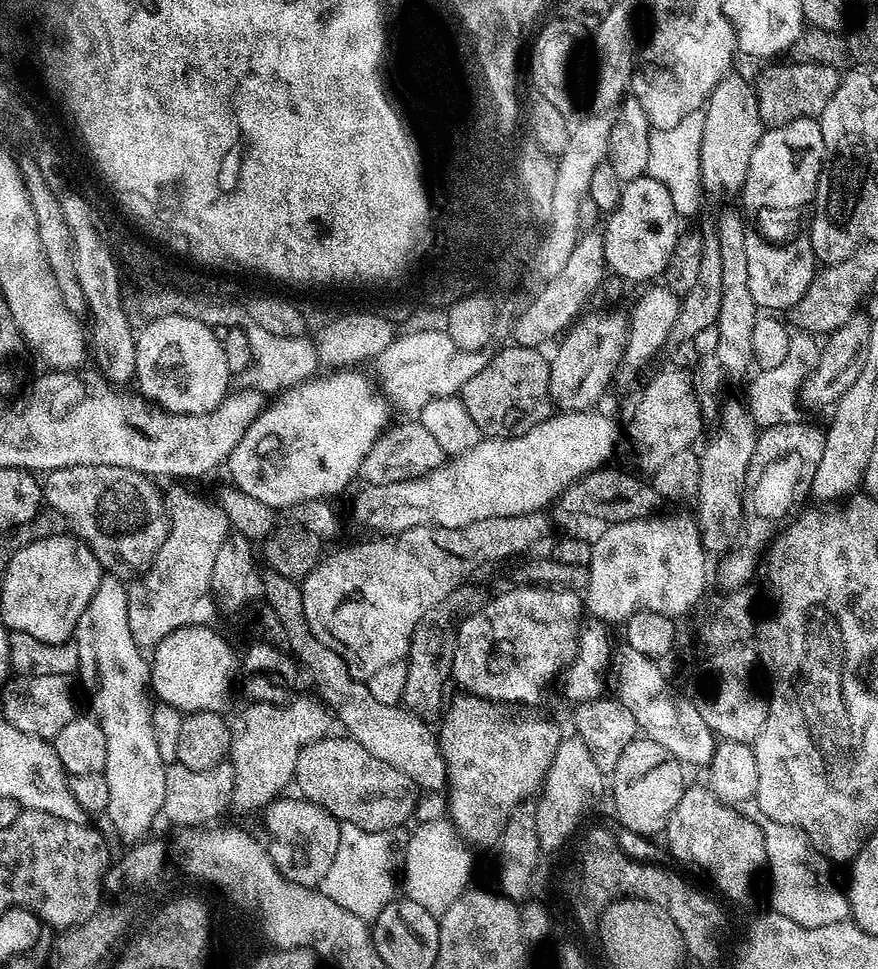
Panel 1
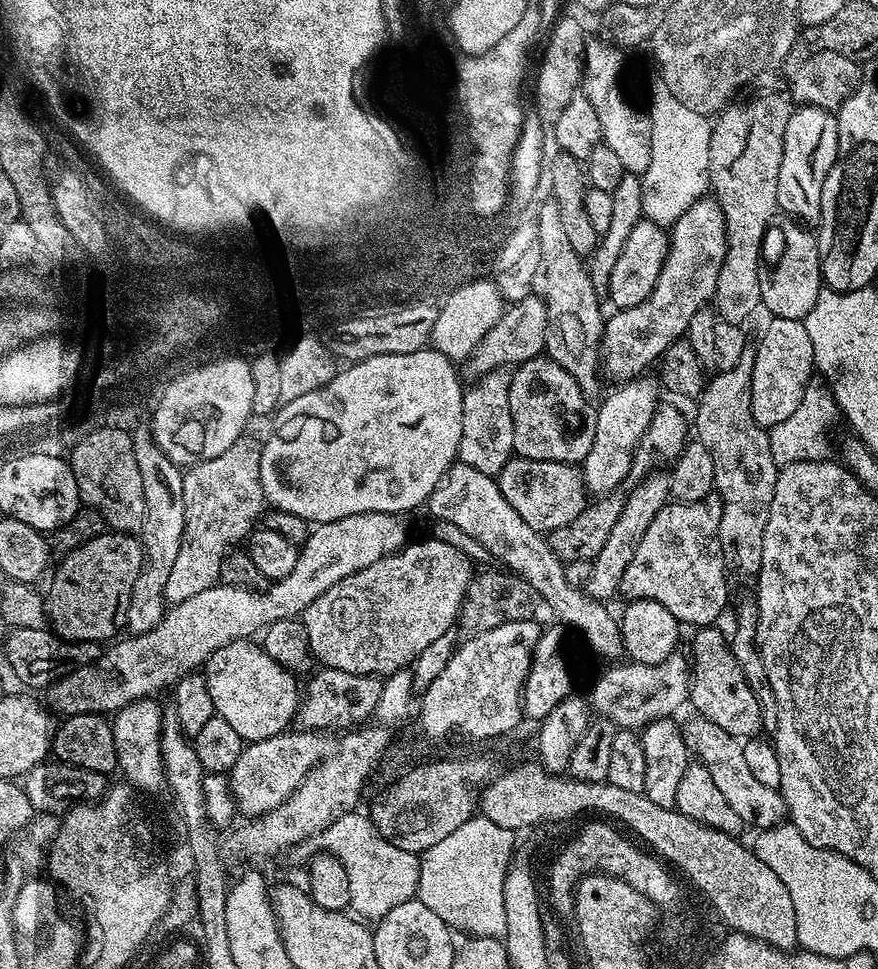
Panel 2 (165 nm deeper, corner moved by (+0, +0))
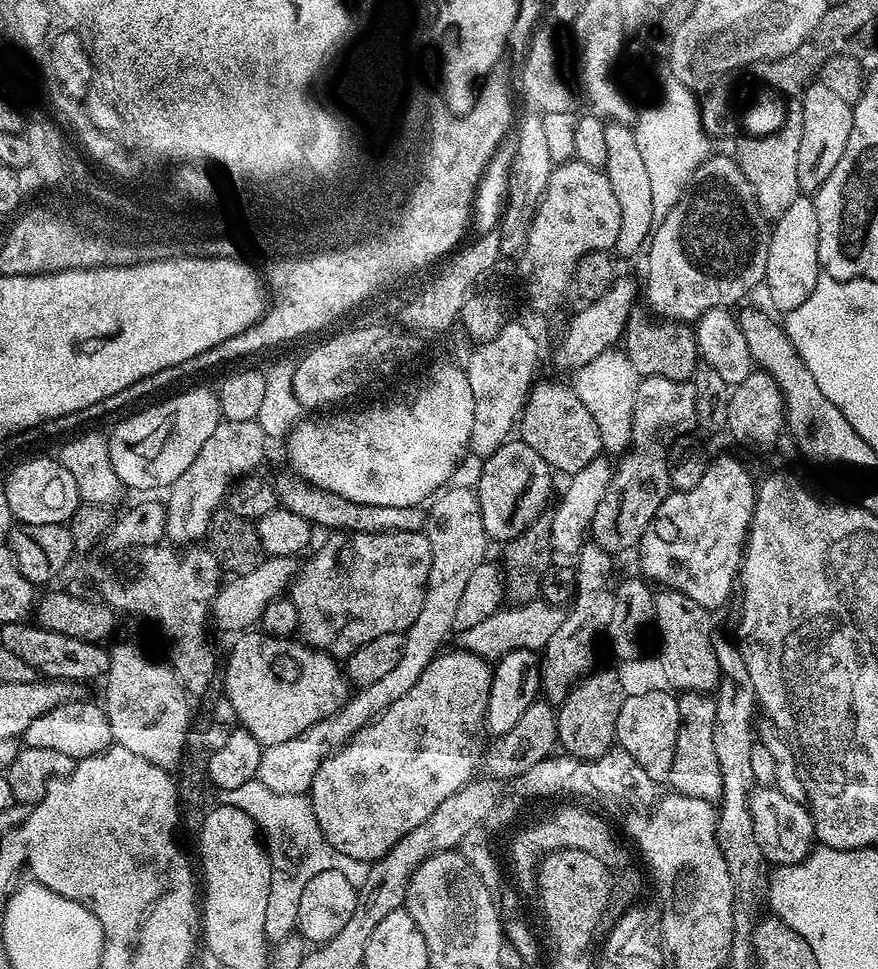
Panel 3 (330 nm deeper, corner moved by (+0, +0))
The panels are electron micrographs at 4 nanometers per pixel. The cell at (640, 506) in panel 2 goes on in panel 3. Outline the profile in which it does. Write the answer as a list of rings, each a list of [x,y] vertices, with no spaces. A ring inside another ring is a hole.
[[[541,598],[531,600],[526,604],[501,608],[490,618],[478,622],[477,626],[463,629],[459,643],[463,649],[487,660],[497,660],[515,649],[530,649],[540,652],[543,651],[555,631],[560,628],[565,613],[565,609],[561,605],[548,603]]]

